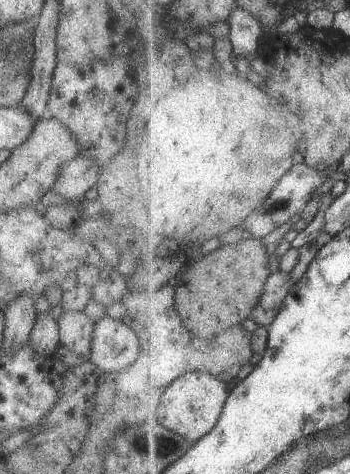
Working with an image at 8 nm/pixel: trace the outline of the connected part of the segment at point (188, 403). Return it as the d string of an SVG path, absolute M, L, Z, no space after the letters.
M196 371L182 375L165 392L155 420L196 443L217 427L231 394L227 382L212 373Z

